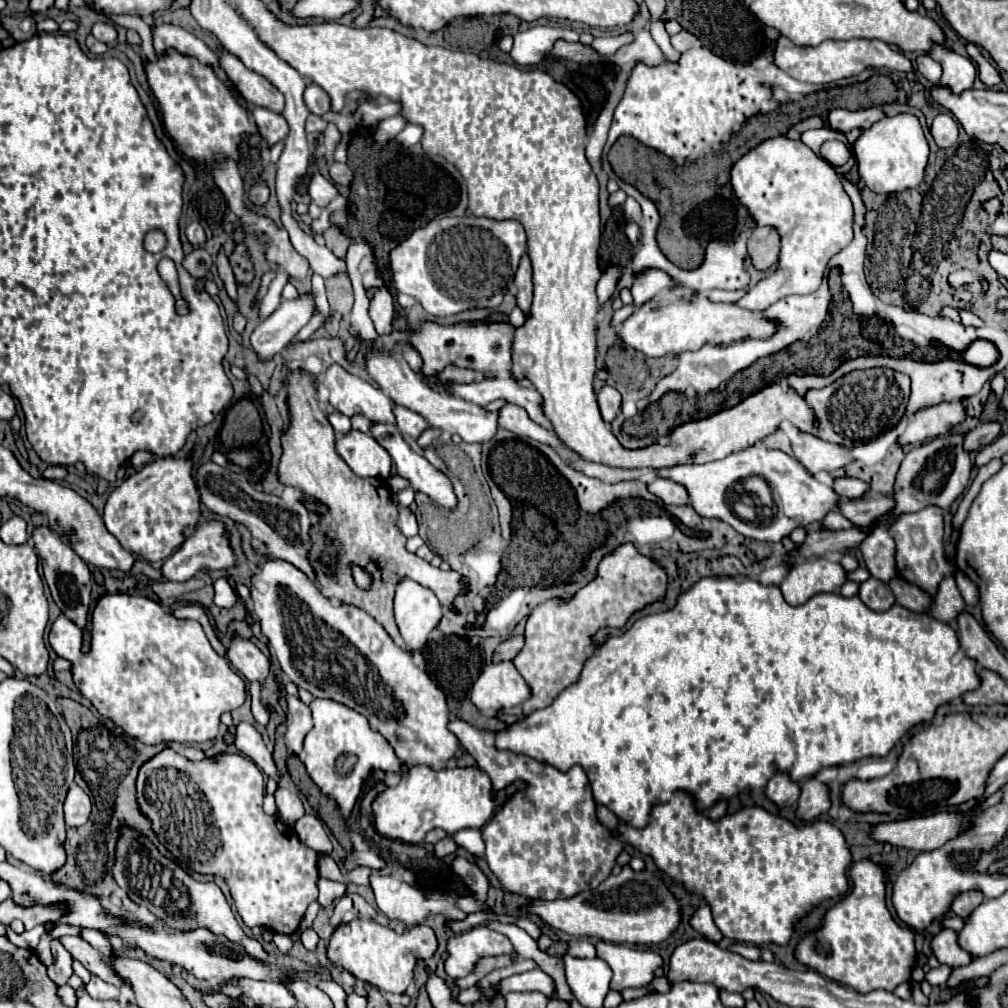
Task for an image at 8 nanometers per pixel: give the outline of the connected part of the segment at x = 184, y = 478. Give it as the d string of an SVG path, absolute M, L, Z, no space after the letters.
M195 450L179 460L173 460L171 456L155 458L109 494L103 522L125 550L147 562L159 562L171 556L193 534L199 522L199 494L191 460L193 452Z

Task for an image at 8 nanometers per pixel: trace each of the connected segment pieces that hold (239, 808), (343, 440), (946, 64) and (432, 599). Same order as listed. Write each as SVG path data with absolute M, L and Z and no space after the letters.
M163 748L139 768L135 794L139 812L151 822L157 840L177 858L181 866L197 874L225 878L237 912L249 928L265 926L267 930L281 934L293 934L299 928L307 906L317 900L319 894L319 852L301 844L291 826L263 812L265 780L251 758L221 752L201 762L191 762L175 750Z
M351 430L343 436L337 436L337 454L357 476L371 476L383 480L389 476L391 456L369 434Z
M931 42L929 56L935 62L939 62L941 68L943 68L941 84L949 86L955 94L961 94L963 90L973 86L977 70L967 56L961 56L955 50L951 50L951 48L947 48L945 44L939 44L939 42Z
M401 578L395 584L395 620L409 650L421 650L429 632L437 628L441 604L433 590Z

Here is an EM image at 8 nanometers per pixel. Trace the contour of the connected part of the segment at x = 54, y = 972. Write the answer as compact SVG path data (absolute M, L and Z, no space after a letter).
M55 940L51 942L51 952L53 952L53 964L47 968L47 976L57 984L57 986L63 986L69 976L73 974L73 968L71 968L71 954Z

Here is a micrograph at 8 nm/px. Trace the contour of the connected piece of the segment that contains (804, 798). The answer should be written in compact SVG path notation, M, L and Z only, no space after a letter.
M815 776L803 778L801 782L801 798L799 798L799 808L797 816L803 822L811 822L825 814L831 808L831 798L829 798L829 786L817 780Z

